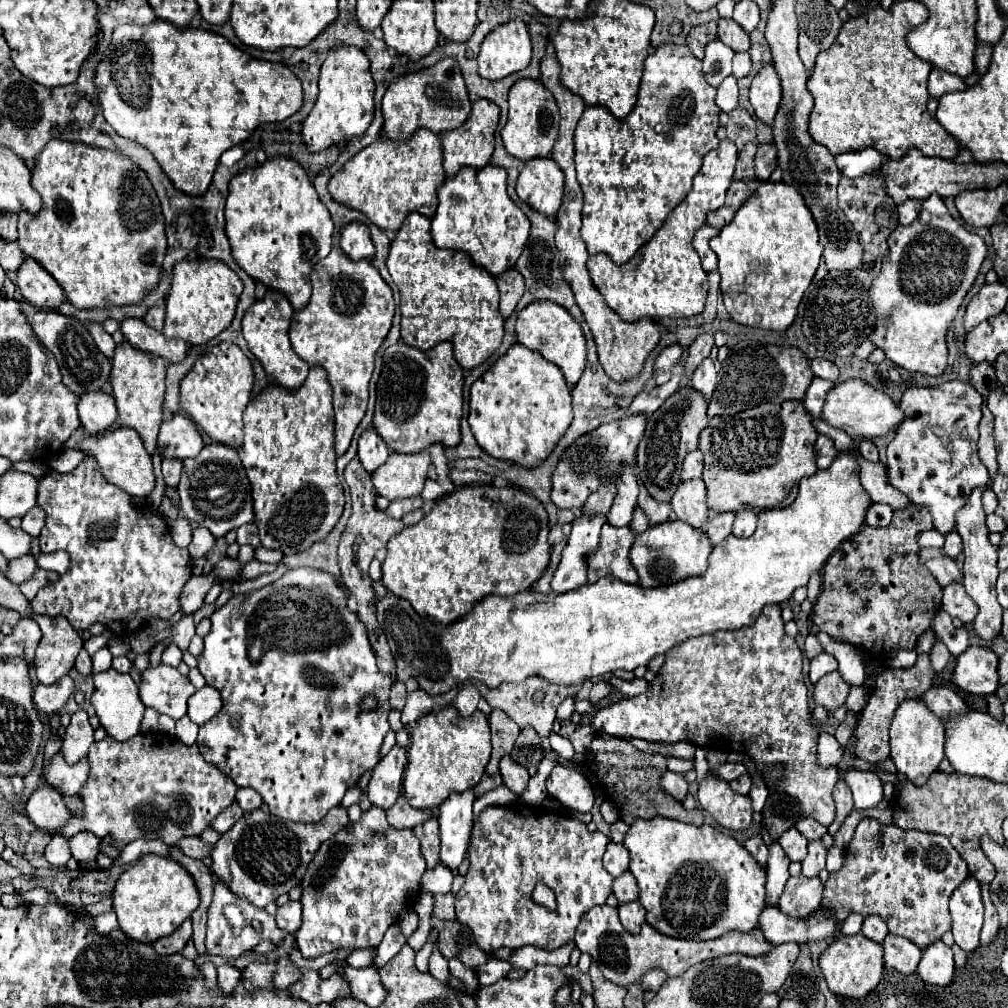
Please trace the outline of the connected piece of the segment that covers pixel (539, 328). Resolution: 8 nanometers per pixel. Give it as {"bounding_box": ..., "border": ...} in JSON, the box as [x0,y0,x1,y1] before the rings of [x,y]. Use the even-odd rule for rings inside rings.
{"bounding_box":[515,301,585,387],"border":[[[553,301],[529,303],[517,315],[515,335],[521,345],[525,345],[527,349],[539,351],[547,361],[555,363],[563,371],[569,387],[573,387],[579,381],[579,377],[585,369],[585,337],[583,337],[581,327],[577,325],[577,321],[569,315],[569,311],[565,311],[565,307],[561,307]]]}

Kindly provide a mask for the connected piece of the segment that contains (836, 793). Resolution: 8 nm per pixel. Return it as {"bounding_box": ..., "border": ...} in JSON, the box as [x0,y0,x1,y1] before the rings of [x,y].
{"bounding_box":[829,779,853,835],"border":[[[839,779],[835,789],[833,789],[833,797],[835,797],[835,803],[837,803],[837,817],[835,817],[833,823],[829,825],[829,835],[835,835],[841,827],[845,817],[853,811],[853,795],[849,791],[849,785],[845,783],[845,779]]]}

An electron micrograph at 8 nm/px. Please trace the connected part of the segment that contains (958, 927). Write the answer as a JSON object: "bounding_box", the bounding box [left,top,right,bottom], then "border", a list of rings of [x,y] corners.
{"bounding_box":[949,877,983,951],"border":[[[967,877],[951,895],[949,901],[953,917],[953,939],[963,951],[973,951],[979,945],[983,925],[981,887],[977,879]]]}

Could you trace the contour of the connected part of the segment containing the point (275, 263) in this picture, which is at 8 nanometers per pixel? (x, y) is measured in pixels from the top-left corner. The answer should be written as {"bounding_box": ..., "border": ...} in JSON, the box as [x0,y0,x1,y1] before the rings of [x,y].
{"bounding_box":[225,157,333,309],"border":[[[273,157],[263,165],[247,167],[237,173],[229,183],[229,197],[225,203],[225,231],[231,243],[233,257],[237,265],[247,271],[253,279],[261,281],[265,287],[277,289],[287,295],[293,309],[305,307],[309,303],[309,271],[329,255],[333,245],[333,219],[327,207],[319,201],[319,195],[307,175],[307,171],[291,157]]]}

